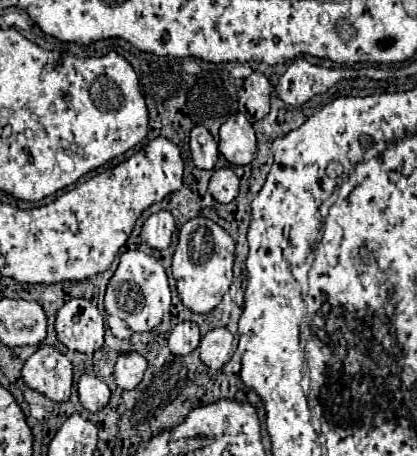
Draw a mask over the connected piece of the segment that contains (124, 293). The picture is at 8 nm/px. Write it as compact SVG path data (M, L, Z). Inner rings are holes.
M140 250L124 252L120 256L120 264L114 276L108 282L104 304L110 316L122 318L134 332L146 332L156 328L162 322L164 312L170 310L170 286L164 266L156 258Z

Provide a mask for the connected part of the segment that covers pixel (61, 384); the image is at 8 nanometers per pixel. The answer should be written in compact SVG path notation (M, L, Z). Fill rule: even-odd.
M40 346L22 368L24 382L54 402L64 402L72 392L72 362L54 346ZM46 362L54 362L52 368Z

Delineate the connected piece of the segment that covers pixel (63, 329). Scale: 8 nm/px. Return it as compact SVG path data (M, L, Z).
M72 298L58 310L56 334L68 350L92 354L104 344L104 318L94 302Z

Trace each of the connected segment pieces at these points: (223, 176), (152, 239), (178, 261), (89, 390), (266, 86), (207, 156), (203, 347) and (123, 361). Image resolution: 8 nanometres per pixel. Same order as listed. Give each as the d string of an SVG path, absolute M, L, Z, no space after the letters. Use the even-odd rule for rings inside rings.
M218 168L214 170L214 176L210 178L208 192L220 204L228 204L238 196L238 186L240 186L240 180L232 168Z
M160 210L152 216L142 226L142 238L148 242L148 246L164 250L172 242L172 234L176 230L176 222L168 210Z
M192 218L180 226L178 246L172 258L172 276L178 286L182 304L192 310L206 314L218 306L222 296L228 292L232 282L234 266L234 240L230 234L208 218Z
M84 374L78 382L78 394L80 394L80 402L88 412L98 412L102 410L108 400L110 400L110 388L104 380L100 380L98 376L90 376Z
M252 72L240 90L240 102L246 106L254 120L264 118L270 112L270 92L272 84L262 72Z
M194 126L190 132L190 152L196 168L212 170L218 160L218 144L204 126Z
M214 328L200 340L200 360L212 368L222 368L234 354L234 336L228 328Z
M124 352L118 356L116 366L114 366L114 378L120 388L134 388L140 384L144 372L146 372L146 358L138 352Z

